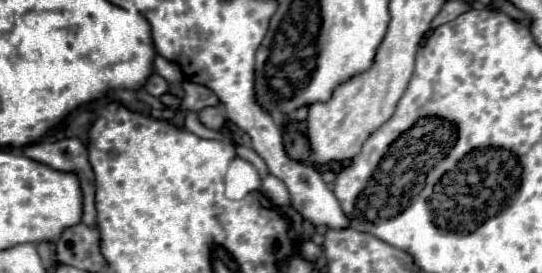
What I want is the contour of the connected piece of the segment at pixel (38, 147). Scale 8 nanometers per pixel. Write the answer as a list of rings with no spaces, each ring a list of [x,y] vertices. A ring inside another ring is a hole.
[[[64,138],[56,142],[36,142],[24,148],[24,156],[42,162],[58,172],[72,172],[80,180],[84,196],[84,214],[82,222],[94,226],[94,172],[88,172],[86,146],[78,138]]]

